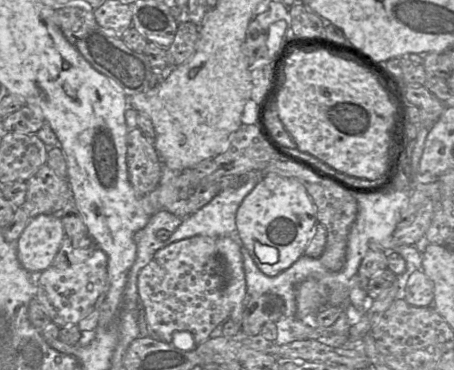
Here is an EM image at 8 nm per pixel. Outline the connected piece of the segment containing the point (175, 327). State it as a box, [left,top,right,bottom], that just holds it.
[138,236,230,345]

